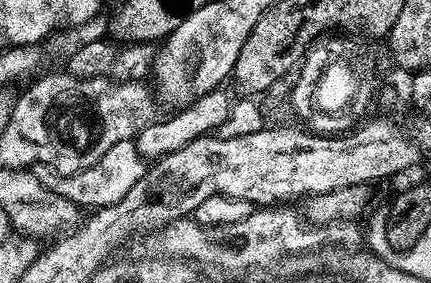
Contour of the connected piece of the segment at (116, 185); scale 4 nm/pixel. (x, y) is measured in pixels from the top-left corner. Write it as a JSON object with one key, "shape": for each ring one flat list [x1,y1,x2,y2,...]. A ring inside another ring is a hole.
{"shape":[[133,140,116,143,112,151,108,151,92,167,79,173,56,173,47,165,35,165,32,172,36,179,40,179,40,183,44,183,44,187,48,187,48,191,56,191,56,195,64,195,64,199,80,207,90,205,91,210,105,209,108,205,120,203,120,199,124,199,124,195,128,195,128,191,132,191,132,187,136,187,136,183,140,183,140,179,146,174,147,162,142,162,142,153,134,144]]}

